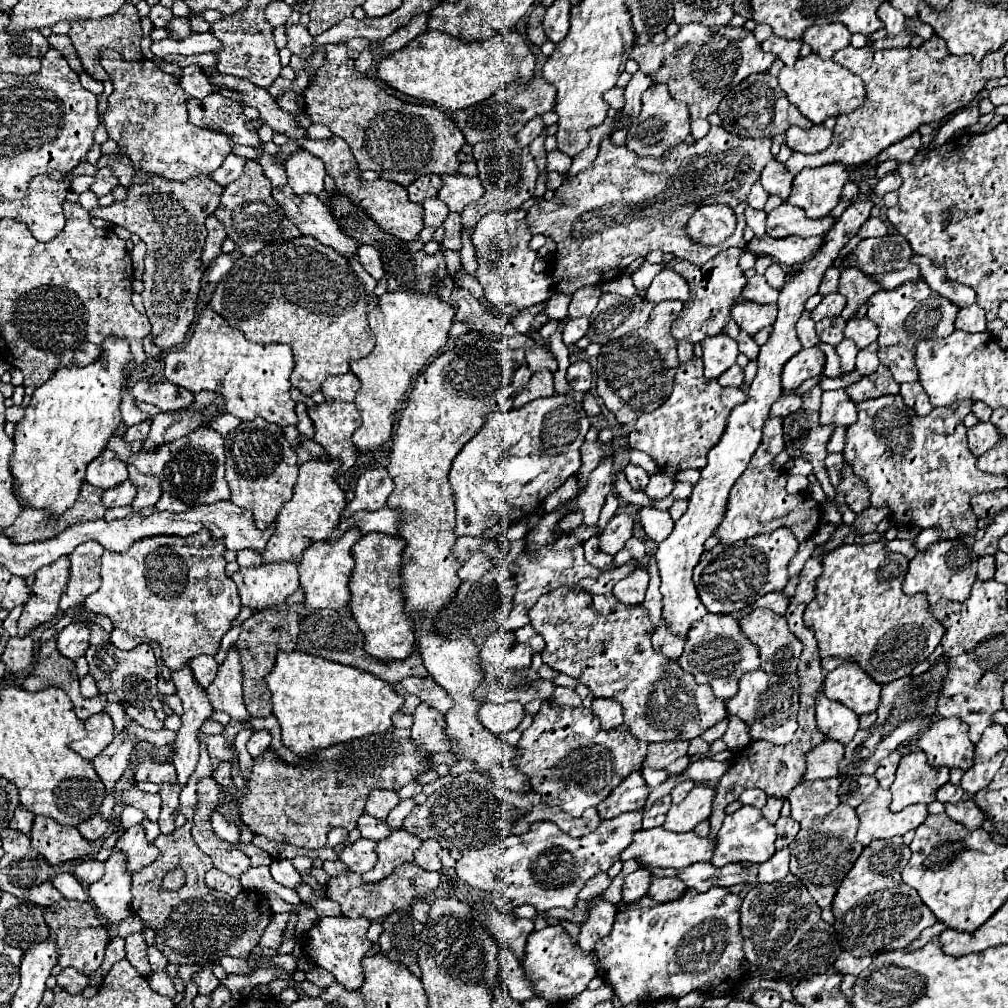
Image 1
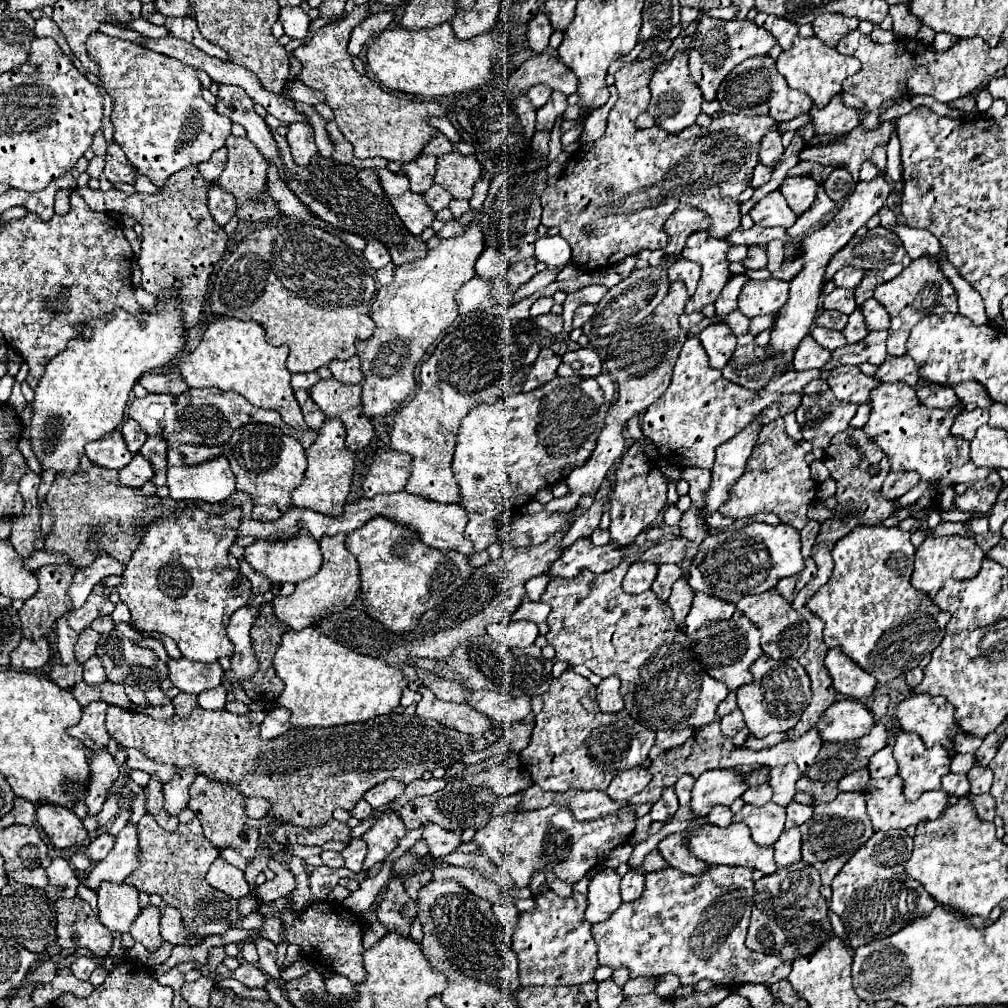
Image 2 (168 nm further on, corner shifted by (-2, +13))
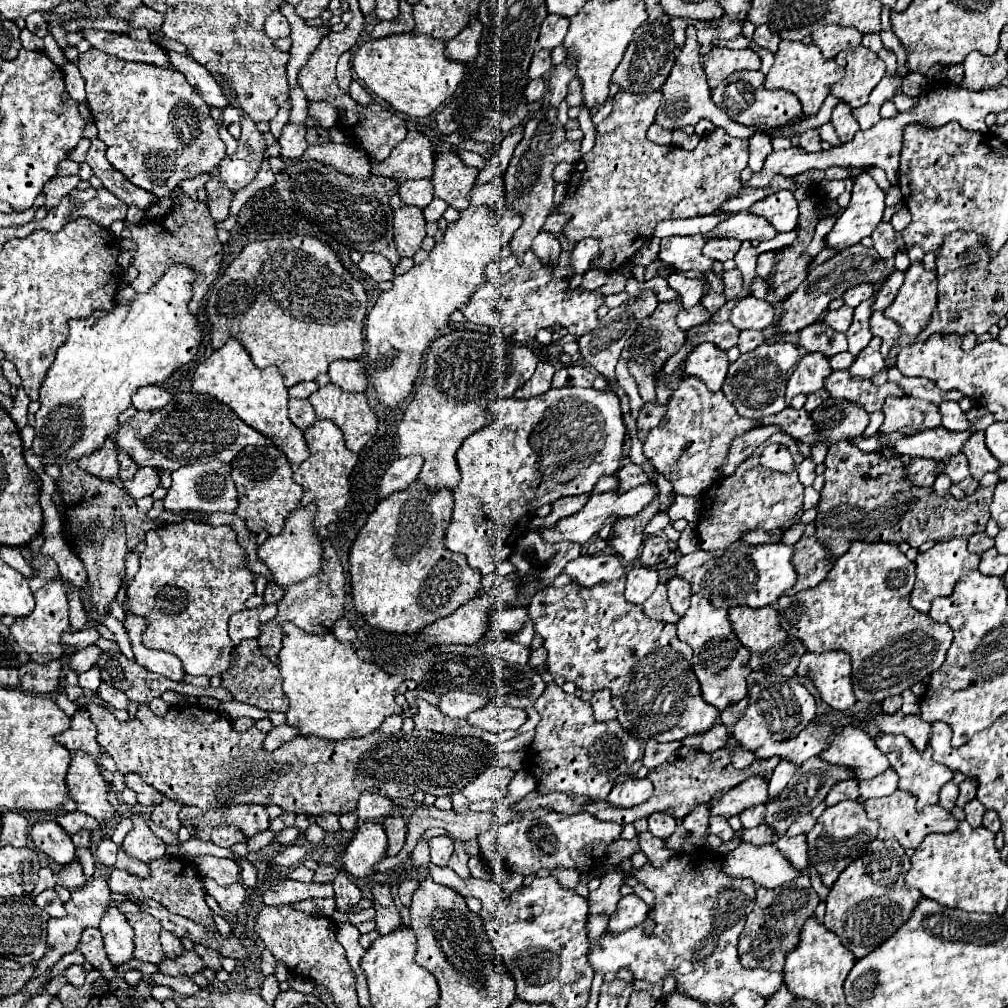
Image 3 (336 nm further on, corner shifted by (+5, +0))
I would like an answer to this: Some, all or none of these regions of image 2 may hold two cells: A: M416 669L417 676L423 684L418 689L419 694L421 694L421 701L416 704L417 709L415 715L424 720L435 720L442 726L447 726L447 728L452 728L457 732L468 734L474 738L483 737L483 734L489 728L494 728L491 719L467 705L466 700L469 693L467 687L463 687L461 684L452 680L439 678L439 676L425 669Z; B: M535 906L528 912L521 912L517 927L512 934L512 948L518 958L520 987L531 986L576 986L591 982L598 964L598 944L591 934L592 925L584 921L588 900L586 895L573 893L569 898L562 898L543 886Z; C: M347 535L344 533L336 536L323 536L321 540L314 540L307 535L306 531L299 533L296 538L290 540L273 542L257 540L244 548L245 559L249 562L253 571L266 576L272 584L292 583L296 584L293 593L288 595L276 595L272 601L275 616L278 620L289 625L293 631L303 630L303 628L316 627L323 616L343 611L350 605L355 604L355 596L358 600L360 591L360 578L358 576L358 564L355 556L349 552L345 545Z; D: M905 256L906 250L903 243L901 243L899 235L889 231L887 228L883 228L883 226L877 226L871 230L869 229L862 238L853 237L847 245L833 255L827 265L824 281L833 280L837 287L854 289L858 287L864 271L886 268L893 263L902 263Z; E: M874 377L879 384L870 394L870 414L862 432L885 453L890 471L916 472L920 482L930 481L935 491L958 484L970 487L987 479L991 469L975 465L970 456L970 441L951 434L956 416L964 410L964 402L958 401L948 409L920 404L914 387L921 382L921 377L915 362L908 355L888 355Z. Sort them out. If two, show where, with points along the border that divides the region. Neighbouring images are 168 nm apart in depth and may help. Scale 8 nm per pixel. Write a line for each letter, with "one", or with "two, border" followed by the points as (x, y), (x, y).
A: two, border (422, 685), (440, 699), (458, 702), (465, 701)
B: one
C: two, border (318, 541), (321, 555), (320, 567), (315, 573), (301, 579), (296, 585)
D: two, border (864, 270), (844, 264), (831, 277), (832, 279)
E: two, border (879, 383), (906, 382), (913, 387)

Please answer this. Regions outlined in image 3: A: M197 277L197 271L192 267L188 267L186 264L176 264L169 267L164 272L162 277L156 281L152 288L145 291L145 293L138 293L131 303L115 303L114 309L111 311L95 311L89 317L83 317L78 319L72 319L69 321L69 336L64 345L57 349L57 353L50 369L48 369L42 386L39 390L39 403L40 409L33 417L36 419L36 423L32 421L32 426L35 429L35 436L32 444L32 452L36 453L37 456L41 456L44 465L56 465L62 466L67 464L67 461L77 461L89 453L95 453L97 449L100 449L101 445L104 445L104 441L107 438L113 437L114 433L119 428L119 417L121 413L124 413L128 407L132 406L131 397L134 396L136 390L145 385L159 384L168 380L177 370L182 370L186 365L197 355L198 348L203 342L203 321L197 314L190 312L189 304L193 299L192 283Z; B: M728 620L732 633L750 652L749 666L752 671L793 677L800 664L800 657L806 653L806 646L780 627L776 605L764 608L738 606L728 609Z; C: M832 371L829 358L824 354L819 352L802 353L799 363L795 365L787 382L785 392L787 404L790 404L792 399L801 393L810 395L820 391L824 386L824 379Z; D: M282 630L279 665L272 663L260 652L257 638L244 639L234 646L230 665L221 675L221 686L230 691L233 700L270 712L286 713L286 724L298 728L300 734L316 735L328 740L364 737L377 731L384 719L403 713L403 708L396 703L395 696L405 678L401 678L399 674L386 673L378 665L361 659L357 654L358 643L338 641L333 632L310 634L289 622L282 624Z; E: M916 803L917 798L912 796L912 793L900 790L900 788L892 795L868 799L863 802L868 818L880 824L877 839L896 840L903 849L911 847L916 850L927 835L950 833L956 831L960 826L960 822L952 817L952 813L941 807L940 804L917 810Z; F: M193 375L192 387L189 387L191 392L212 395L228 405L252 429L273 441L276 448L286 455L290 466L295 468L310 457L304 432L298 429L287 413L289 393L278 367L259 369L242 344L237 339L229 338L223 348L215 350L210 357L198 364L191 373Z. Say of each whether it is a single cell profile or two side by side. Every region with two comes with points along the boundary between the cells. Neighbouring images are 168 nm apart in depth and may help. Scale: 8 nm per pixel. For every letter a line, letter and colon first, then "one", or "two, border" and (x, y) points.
A: one
B: one
C: one
D: two, border (279, 665), (282, 691), (288, 699), (286, 712)
E: one
F: one

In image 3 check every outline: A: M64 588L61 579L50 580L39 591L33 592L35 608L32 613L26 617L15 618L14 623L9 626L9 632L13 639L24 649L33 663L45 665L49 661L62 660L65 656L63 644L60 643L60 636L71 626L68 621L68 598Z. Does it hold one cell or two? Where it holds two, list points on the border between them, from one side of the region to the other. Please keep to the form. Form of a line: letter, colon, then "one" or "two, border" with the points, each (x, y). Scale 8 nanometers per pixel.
A: one

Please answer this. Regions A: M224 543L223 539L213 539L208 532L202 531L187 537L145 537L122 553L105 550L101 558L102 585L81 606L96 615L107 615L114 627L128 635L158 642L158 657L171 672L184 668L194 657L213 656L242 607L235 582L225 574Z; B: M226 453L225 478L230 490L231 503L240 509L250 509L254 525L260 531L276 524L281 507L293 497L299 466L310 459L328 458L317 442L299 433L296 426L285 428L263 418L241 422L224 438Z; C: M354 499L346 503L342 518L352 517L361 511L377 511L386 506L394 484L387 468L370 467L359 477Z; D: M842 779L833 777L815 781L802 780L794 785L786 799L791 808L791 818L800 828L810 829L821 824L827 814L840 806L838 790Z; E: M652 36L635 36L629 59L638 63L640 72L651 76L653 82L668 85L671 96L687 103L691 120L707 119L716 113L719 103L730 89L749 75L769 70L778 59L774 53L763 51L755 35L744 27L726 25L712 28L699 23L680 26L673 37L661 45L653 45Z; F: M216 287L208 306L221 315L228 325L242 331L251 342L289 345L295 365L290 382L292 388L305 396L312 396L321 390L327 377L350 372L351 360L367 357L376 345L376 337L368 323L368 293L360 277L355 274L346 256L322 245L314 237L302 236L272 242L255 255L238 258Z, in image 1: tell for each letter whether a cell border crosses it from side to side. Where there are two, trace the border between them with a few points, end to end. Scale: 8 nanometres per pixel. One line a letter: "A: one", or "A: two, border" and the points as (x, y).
A: one
B: two, border (282, 428), (284, 437), (295, 452), (299, 465)
C: one
D: one
E: one
F: one

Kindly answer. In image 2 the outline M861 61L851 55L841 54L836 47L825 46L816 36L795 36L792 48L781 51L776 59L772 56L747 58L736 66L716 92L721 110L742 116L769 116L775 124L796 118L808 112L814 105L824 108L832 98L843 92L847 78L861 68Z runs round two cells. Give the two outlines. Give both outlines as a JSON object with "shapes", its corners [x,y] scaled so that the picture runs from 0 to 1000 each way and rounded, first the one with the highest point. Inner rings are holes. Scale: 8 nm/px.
{"shapes":[[[[789,36],[786,48],[775,51],[775,55],[770,58],[771,69],[781,83],[792,91],[801,93],[812,107],[817,107],[825,97],[834,94],[838,79],[852,71],[854,65],[852,59],[834,54],[829,47],[818,46],[810,36],[804,38]]],[[[764,55],[741,58],[730,65],[713,84],[710,99],[713,99],[717,111],[736,115],[763,115],[769,123],[784,120],[808,105],[801,93],[781,83],[771,69],[770,59]]]]}

